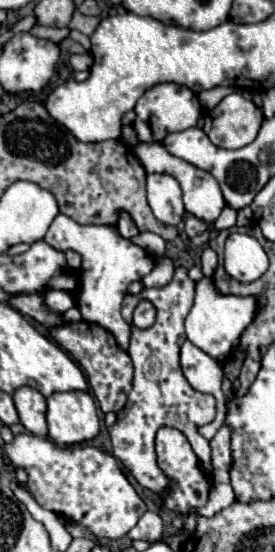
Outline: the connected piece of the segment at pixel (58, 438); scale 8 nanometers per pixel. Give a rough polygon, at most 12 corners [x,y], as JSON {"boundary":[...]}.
{"boundary":[[90,392],[48,396],[48,436],[78,444],[100,432]]}

